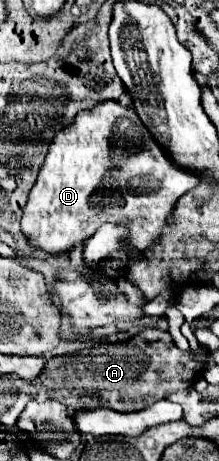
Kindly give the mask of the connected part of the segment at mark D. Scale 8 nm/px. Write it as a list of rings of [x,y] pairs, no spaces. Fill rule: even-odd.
[[[102,102],[88,112],[80,112],[76,122],[70,128],[60,130],[50,142],[46,162],[24,206],[20,230],[32,248],[44,250],[50,256],[62,256],[76,244],[84,244],[88,238],[92,238],[102,224],[122,224],[128,228],[126,242],[142,252],[148,248],[148,244],[158,240],[160,228],[164,228],[164,220],[168,212],[172,212],[176,200],[198,184],[200,176],[180,172],[180,168],[176,168],[168,156],[164,156],[164,150],[154,144],[152,136],[140,124],[134,108],[120,106],[118,102]]]

